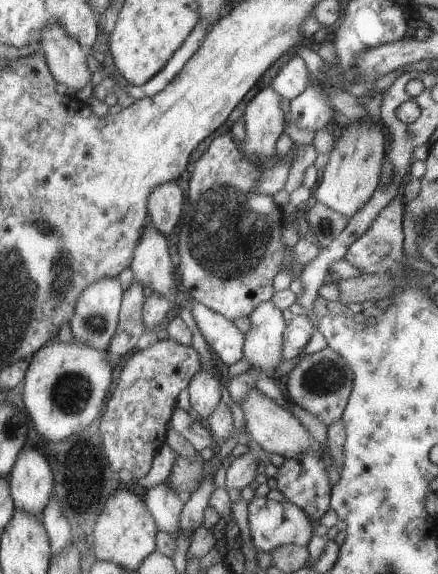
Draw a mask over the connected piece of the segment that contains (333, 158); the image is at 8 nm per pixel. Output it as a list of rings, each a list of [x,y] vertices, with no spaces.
[[[368,116],[360,121],[348,123],[340,131],[339,137],[334,138],[322,177],[318,187],[313,191],[315,199],[331,210],[339,211],[348,219],[370,199],[378,185],[385,152],[384,133],[380,121],[374,121]]]

